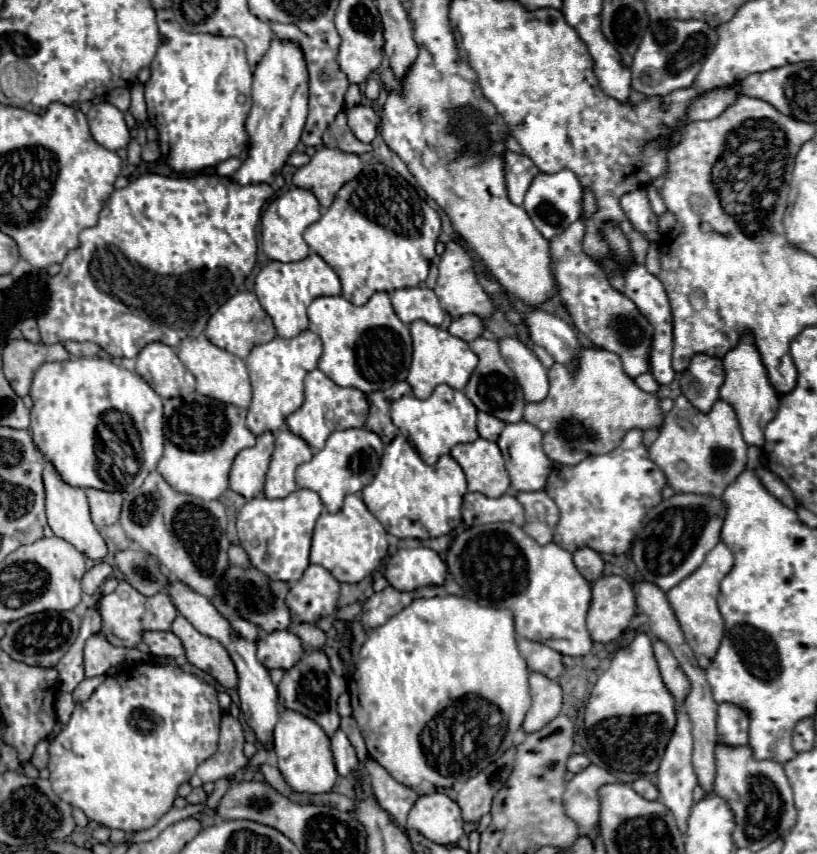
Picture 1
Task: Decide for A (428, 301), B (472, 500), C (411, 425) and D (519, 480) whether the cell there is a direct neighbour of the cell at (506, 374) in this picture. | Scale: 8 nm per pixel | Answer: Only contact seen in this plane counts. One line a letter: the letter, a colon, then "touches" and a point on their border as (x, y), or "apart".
A: apart
B: apart
C: touches (470, 401)
D: touches (514, 421)

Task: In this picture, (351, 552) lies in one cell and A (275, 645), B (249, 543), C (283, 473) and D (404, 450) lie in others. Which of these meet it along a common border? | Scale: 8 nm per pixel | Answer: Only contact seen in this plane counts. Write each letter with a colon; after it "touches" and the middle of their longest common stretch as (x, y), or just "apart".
A: apart
B: touches (312, 537)
C: apart
D: touches (377, 519)

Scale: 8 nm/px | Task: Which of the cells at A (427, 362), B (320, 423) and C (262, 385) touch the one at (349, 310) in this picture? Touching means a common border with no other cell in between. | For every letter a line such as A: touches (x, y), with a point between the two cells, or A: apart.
A: touches (412, 351)
B: touches (340, 385)
C: touches (321, 343)

